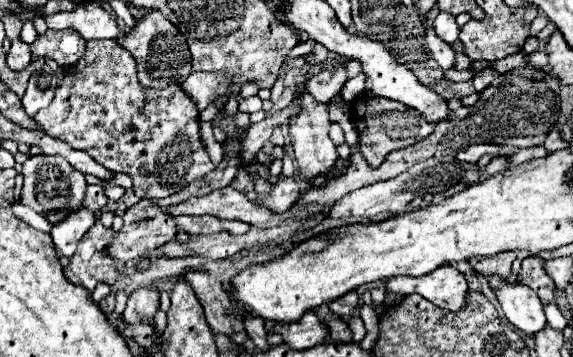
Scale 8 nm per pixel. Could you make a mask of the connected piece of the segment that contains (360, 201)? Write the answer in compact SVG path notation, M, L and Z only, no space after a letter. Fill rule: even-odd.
M498 154L494 156L488 166L484 170L478 168L478 164L468 164L468 162L460 162L456 158L430 158L430 160L422 160L418 164L414 164L414 168L408 168L406 172L398 174L396 178L390 178L390 180L384 180L384 182L378 182L378 184L370 184L366 188L358 188L354 192L350 192L348 196L344 196L342 200L338 200L328 216L332 218L342 218L342 216L366 216L366 218L372 218L376 214L382 214L382 212L390 212L390 214L402 214L406 204L418 196L424 196L424 194L442 194L446 192L450 186L456 186L456 184L476 184L480 180L486 180L502 170L506 170L506 156L508 154Z

